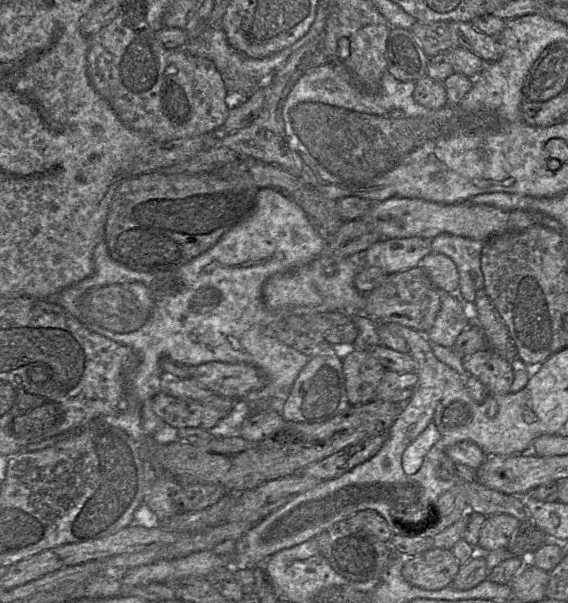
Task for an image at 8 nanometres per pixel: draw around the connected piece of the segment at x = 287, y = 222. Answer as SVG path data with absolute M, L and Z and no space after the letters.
M261 188L258 190L258 193L256 196L255 211L250 218L248 218L247 220L245 220L245 221L237 224L233 228L231 228L210 249L208 249L201 255L197 256L196 258L192 259L191 261L189 261L181 266L175 267L175 268L165 269L165 270L152 270L152 271L132 270L132 269L126 267L125 265L115 261L110 256L110 254L108 252L107 246L104 242L104 237L102 240L100 240L100 238L99 238L97 244L95 245L94 251L93 251L93 263L94 263L93 273L86 279L60 291L59 293L57 293L45 300L50 300L52 303L55 303L55 304L61 306L62 308L64 308L67 312L69 312L71 315L73 315L75 318L77 318L89 330L91 330L99 335L102 335L104 337L107 337L115 342L120 343L120 344L130 346L138 354L139 364L127 377L127 381L126 381L126 385L125 385L123 409L117 413L96 418L89 423L86 423L86 424L81 425L77 428L68 430L68 431L66 431L62 434L59 434L57 436L42 440L40 442L29 444L26 447L24 447L23 450L20 452L36 452L36 451L46 449L48 447L51 447L51 446L57 444L60 441L73 438L73 437L79 435L84 429L87 429L88 427L94 426L96 424L108 425L111 427L116 427L118 429L121 429L121 430L125 431L136 442L140 442L146 438L152 438L156 443L158 443L160 445L167 445L167 444L170 444L173 442L179 442L181 439L178 435L178 430L175 427L172 427L172 426L166 424L152 410L152 401L153 401L154 397L160 392L160 378L162 375L162 371L159 366L159 361L160 361L160 359L162 359L164 357L168 357L178 364L189 365L189 366L198 366L198 365L209 363L209 362L223 362L223 363L230 363L230 364L246 363L249 365L253 365L253 366L259 368L267 376L267 383L262 389L253 393L251 396L249 396L249 398L246 398L245 400L247 400L248 402L252 402L253 400L278 401L279 402L279 412L280 412L280 403L289 394L298 374L305 367L305 365L307 364L307 360L309 361L310 357L297 351L292 346L288 346L288 345L282 343L281 341L279 341L276 338L269 337L269 336L265 335L264 329L270 323L277 322L277 321L284 321L287 316L292 315L292 314L304 317L309 314L331 312L331 311L337 311L337 310L325 309L321 306L296 306L296 307L288 307L288 308L285 308L282 310L269 310L266 308L265 304L263 303L263 299L262 299L263 285L269 277L271 277L272 275L274 275L276 273L287 272L287 271L299 268L303 265L310 263L312 260L314 260L315 258L317 258L318 256L321 255L321 253L323 252L326 245L327 245L327 239L325 237L323 237L321 235L321 233L318 231L318 229L312 224L312 222L309 220L308 216L303 211L303 209L300 207L300 205L298 205L293 200L289 199L288 197L284 196L283 194L281 194L280 192L278 192L272 188Z

